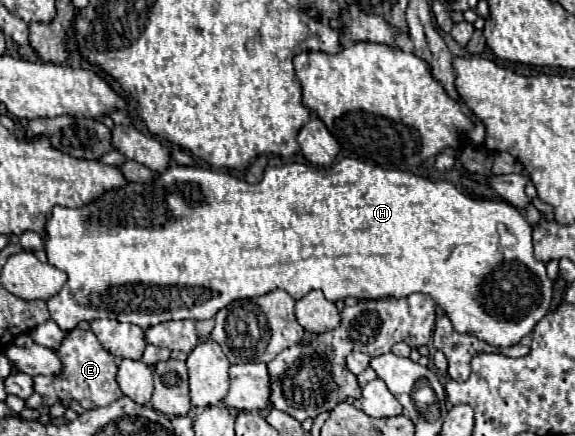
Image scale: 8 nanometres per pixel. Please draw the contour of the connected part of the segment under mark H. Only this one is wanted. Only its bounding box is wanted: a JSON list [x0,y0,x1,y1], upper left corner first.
[46,157,552,346]

